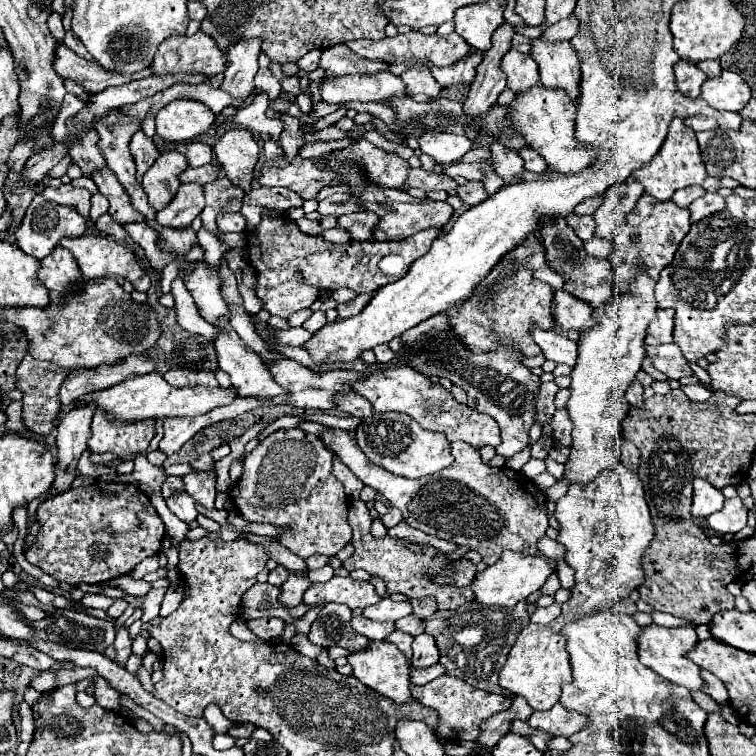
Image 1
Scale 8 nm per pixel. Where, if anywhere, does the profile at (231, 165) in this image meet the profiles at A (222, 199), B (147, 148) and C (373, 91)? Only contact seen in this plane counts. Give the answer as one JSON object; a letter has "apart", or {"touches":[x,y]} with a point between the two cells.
{"A":{"touches":[233,183]},"B":"apart","C":"apart"}

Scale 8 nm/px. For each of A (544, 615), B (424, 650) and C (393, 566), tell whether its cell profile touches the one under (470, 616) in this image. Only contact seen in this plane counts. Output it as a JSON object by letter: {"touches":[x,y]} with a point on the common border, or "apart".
{"A":{"touches":[532,614]},"B":{"touches":[435,644]},"C":{"touches":[455,607]}}

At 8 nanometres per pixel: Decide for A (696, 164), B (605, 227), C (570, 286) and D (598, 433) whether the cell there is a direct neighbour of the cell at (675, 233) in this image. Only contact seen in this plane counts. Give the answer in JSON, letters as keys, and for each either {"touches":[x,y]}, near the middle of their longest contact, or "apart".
{"A":{"touches":[655,197]},"B":{"touches":[633,207]},"C":{"touches":[613,275]},"D":{"touches":[628,288]}}

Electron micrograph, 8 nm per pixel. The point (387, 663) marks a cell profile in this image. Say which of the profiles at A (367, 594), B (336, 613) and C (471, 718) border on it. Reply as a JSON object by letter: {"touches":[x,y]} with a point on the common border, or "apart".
{"A":"apart","B":{"touches":[361,649]},"C":{"touches":[410,691]}}

